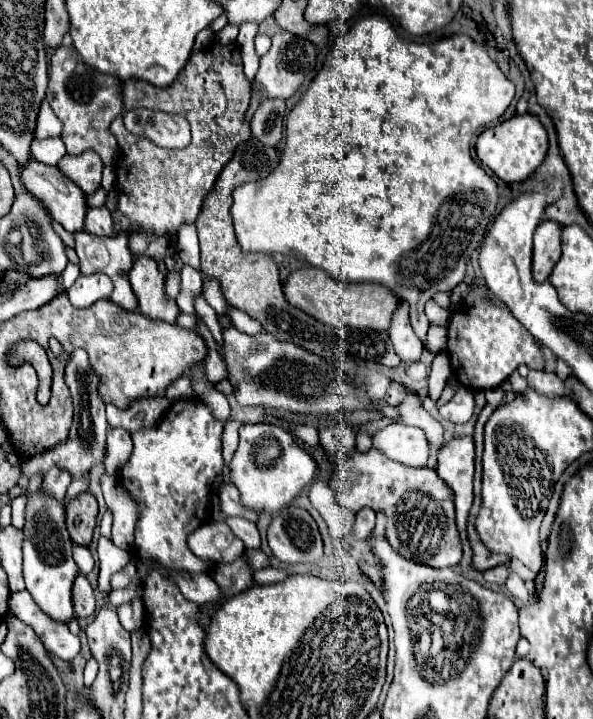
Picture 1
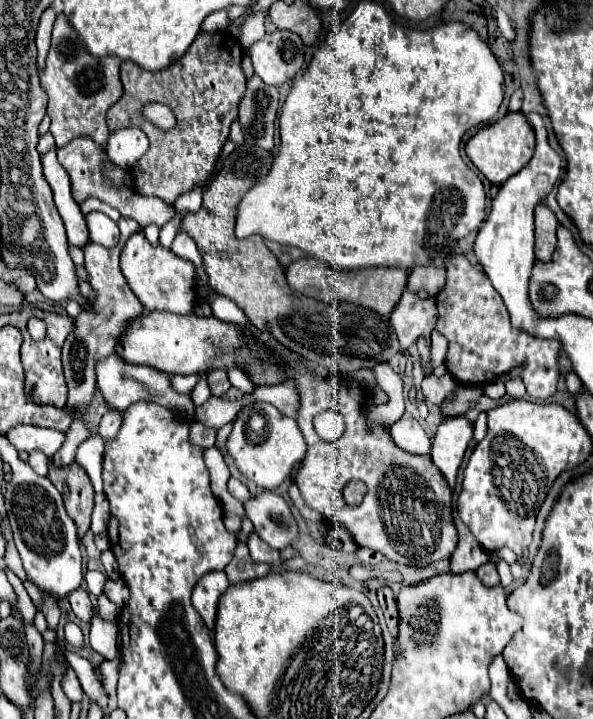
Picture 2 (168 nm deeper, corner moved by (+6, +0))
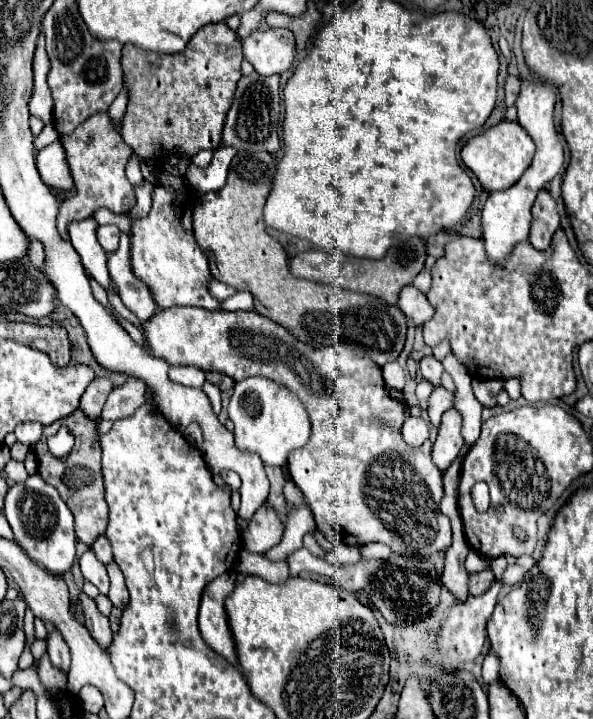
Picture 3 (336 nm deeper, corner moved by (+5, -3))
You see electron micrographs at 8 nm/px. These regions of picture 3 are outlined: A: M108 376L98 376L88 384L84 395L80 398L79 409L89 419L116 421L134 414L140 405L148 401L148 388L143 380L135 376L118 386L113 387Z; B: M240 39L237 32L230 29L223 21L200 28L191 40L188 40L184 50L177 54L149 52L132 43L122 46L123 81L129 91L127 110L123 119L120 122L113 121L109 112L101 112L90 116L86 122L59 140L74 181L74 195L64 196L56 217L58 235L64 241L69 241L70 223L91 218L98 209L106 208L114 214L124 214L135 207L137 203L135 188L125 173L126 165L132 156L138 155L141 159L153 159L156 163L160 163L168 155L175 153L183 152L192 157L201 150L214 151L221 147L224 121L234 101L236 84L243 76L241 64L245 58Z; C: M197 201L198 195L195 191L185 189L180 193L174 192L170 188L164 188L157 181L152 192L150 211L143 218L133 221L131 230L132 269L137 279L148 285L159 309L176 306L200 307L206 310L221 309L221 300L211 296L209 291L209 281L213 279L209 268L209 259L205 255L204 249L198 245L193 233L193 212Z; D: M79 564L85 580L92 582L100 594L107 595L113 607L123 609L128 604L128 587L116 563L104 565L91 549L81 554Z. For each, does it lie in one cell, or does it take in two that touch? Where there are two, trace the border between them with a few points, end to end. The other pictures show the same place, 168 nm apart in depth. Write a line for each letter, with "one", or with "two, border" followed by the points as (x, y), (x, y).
A: two, border (113, 387), (106, 396), (101, 408), (100, 417)
B: two, border (120, 122), (120, 137), (135, 154)
C: one
D: two, border (105, 565), (109, 582), (107, 595)

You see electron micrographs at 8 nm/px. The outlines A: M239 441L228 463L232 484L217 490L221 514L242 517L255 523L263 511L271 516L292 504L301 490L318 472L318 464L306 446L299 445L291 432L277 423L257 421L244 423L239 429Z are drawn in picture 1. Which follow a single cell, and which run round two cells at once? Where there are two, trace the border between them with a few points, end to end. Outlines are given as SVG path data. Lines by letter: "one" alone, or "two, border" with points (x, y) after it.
A: two, border (232, 483), (239, 492), (240, 502), (244, 506), (251, 507), (257, 514)

